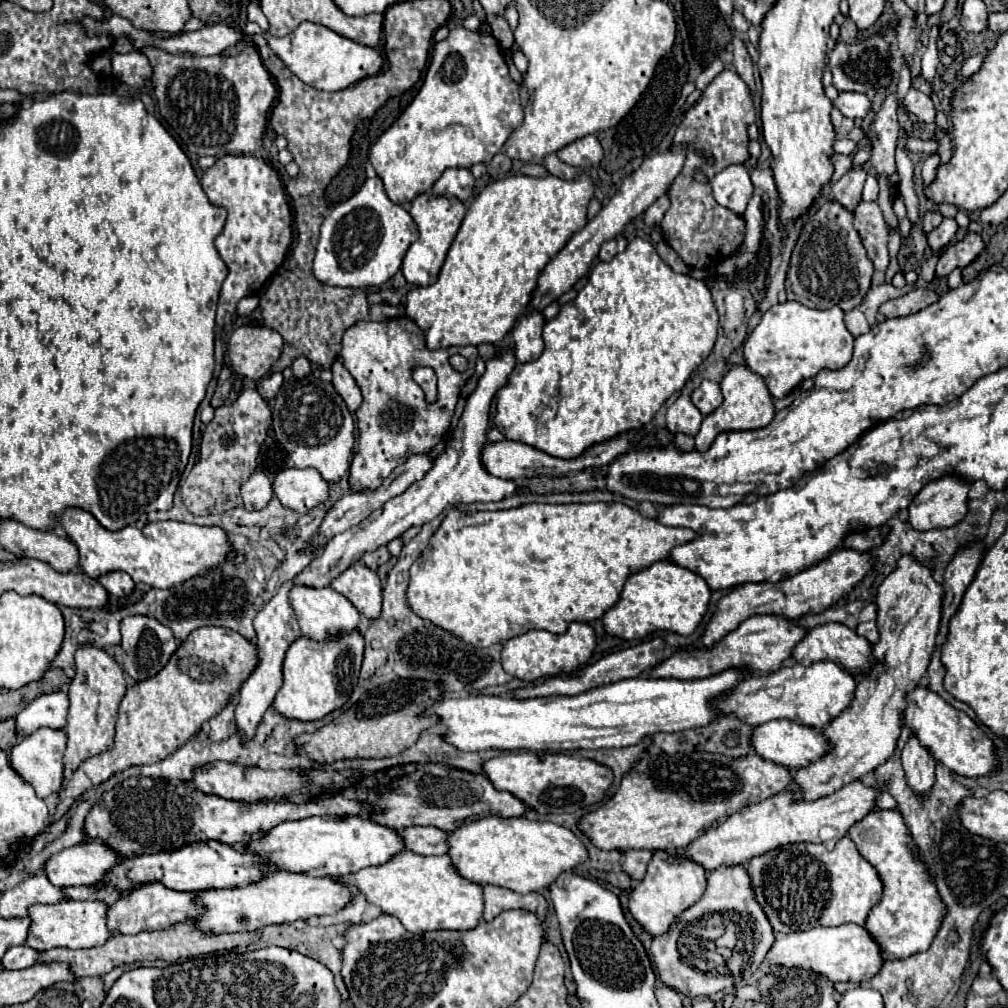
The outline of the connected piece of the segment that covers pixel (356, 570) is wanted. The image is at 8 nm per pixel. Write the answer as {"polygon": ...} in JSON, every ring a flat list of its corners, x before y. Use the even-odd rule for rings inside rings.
{"polygon":[[352,563,344,573,332,579,332,587,342,593,362,615,378,619,382,609,382,585,378,575,364,563]]}

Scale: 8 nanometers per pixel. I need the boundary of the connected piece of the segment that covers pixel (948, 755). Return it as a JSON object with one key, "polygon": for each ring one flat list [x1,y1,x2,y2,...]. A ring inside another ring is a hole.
{"polygon":[[916,685,916,689,908,693,902,721,918,737,918,741,932,753,936,761,940,761,944,767,958,775,964,777,986,775,996,767,994,747,992,741,986,737,984,729,978,727,964,711,954,709,942,697,938,697,936,693,922,685]]}

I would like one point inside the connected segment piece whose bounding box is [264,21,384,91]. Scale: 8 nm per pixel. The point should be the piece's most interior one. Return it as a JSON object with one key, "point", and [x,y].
{"point":[319,56]}

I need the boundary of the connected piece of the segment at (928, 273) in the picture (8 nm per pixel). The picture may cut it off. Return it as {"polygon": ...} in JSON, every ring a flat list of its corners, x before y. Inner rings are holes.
{"polygon":[[940,249,938,253,934,253,930,259,926,259,926,261,922,263,922,267,920,267,920,277,922,277,926,283,930,283,930,281,934,279,934,267,936,267,936,263,938,263,938,259,940,259,942,253,944,253,944,249]]}

